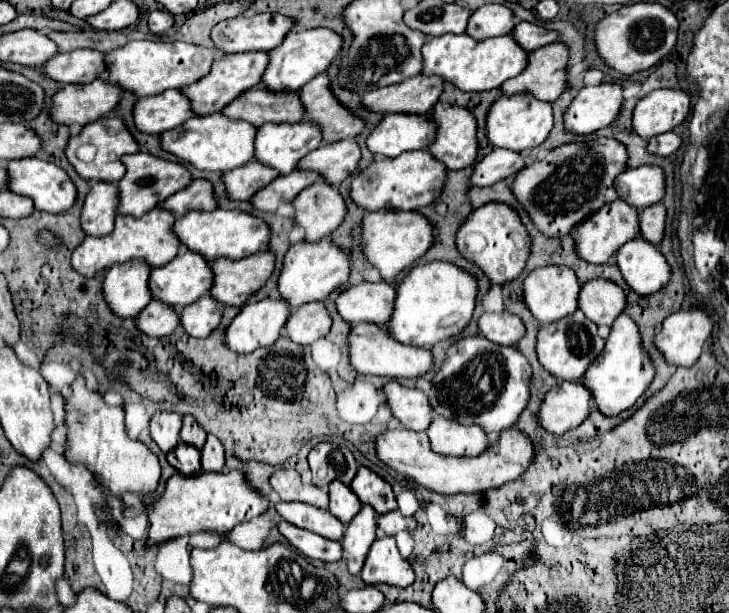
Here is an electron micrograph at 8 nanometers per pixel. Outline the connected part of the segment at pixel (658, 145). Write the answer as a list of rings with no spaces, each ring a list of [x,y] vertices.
[[[667,131],[663,135],[657,135],[657,137],[651,137],[649,139],[649,151],[651,153],[657,153],[657,155],[673,155],[677,153],[677,149],[681,147],[681,137],[675,133],[675,131]]]

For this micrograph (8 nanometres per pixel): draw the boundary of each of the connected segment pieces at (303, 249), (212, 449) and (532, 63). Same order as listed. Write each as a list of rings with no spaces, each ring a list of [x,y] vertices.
[[[325,237],[323,241],[317,241],[317,243],[299,241],[299,243],[291,245],[291,249],[285,255],[283,271],[279,277],[279,293],[283,299],[289,301],[289,305],[293,309],[297,309],[305,303],[311,303],[311,301],[323,301],[323,299],[327,299],[329,293],[333,293],[335,289],[339,289],[341,285],[345,285],[349,281],[349,273],[351,273],[349,261],[351,259],[345,253],[345,249],[335,245],[329,237]]]
[[[207,435],[207,441],[201,447],[201,467],[205,471],[221,471],[223,465],[225,465],[223,443],[215,435]]]
[[[561,41],[531,51],[525,71],[501,85],[503,95],[527,91],[541,101],[555,101],[567,87],[567,59],[569,47]]]

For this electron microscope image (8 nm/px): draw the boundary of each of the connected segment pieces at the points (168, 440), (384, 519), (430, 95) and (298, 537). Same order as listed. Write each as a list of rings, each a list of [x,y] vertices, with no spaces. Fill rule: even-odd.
[[[157,411],[151,417],[151,437],[163,453],[171,451],[179,443],[181,415],[175,411]]]
[[[389,511],[385,515],[377,515],[377,529],[383,531],[383,535],[397,535],[401,529],[411,529],[415,521],[411,517],[401,515],[399,511]]]
[[[415,75],[403,83],[365,93],[363,103],[381,113],[427,113],[439,101],[443,89],[445,83],[439,75]]]
[[[287,521],[279,523],[279,531],[287,537],[289,545],[295,547],[305,557],[313,557],[313,559],[321,559],[321,561],[339,561],[343,555],[343,547],[339,541],[323,539],[321,535],[295,527]]]

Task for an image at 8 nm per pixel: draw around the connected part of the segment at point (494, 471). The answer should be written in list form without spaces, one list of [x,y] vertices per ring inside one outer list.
[[[397,427],[377,437],[377,455],[385,465],[395,469],[401,477],[415,481],[431,491],[453,495],[453,493],[479,493],[515,481],[531,465],[531,459],[535,457],[535,445],[527,433],[519,431],[517,427],[511,427],[507,431],[501,431],[497,445],[489,447],[481,455],[475,457],[435,455],[435,451],[431,451],[431,443],[425,431],[417,433],[417,431],[407,431],[405,427]]]

